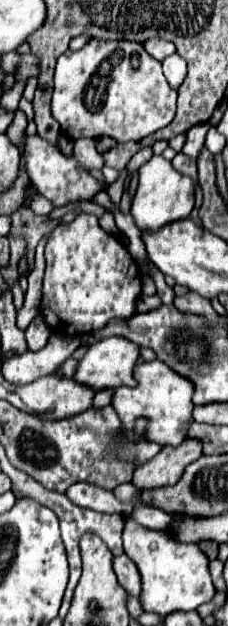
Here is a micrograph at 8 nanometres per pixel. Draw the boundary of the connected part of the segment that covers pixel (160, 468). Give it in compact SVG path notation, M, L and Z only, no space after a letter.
M185 439L181 445L165 445L149 463L135 469L133 483L141 489L155 489L161 485L175 485L183 469L197 461L203 455L201 441L197 439Z

